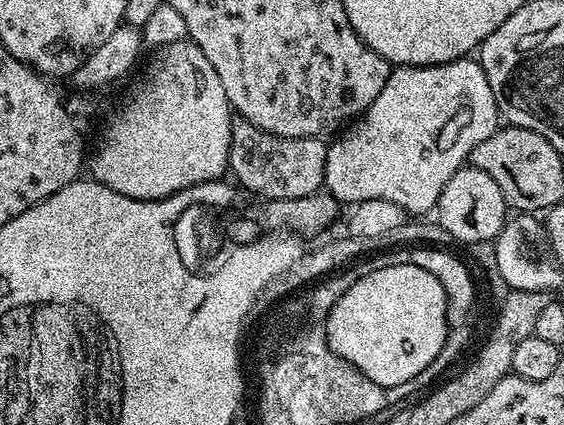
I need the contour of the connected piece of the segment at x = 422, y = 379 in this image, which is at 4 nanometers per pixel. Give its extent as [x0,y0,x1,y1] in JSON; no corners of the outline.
[387,246,475,404]

